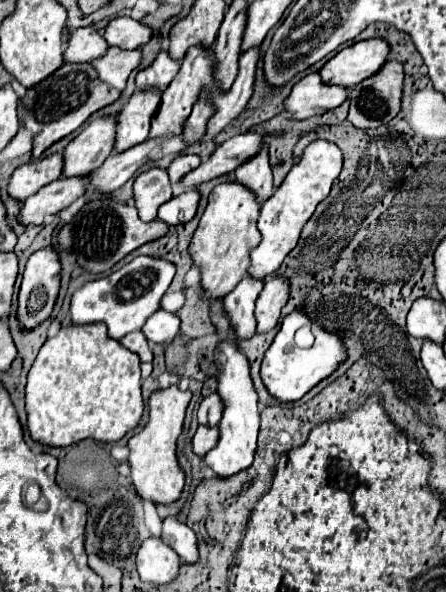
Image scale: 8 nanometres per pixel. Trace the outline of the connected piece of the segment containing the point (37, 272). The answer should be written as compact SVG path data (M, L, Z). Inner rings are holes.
M53 246L41 248L25 264L21 290L19 290L19 310L17 320L31 328L49 318L53 304L59 294L61 282L61 262Z

